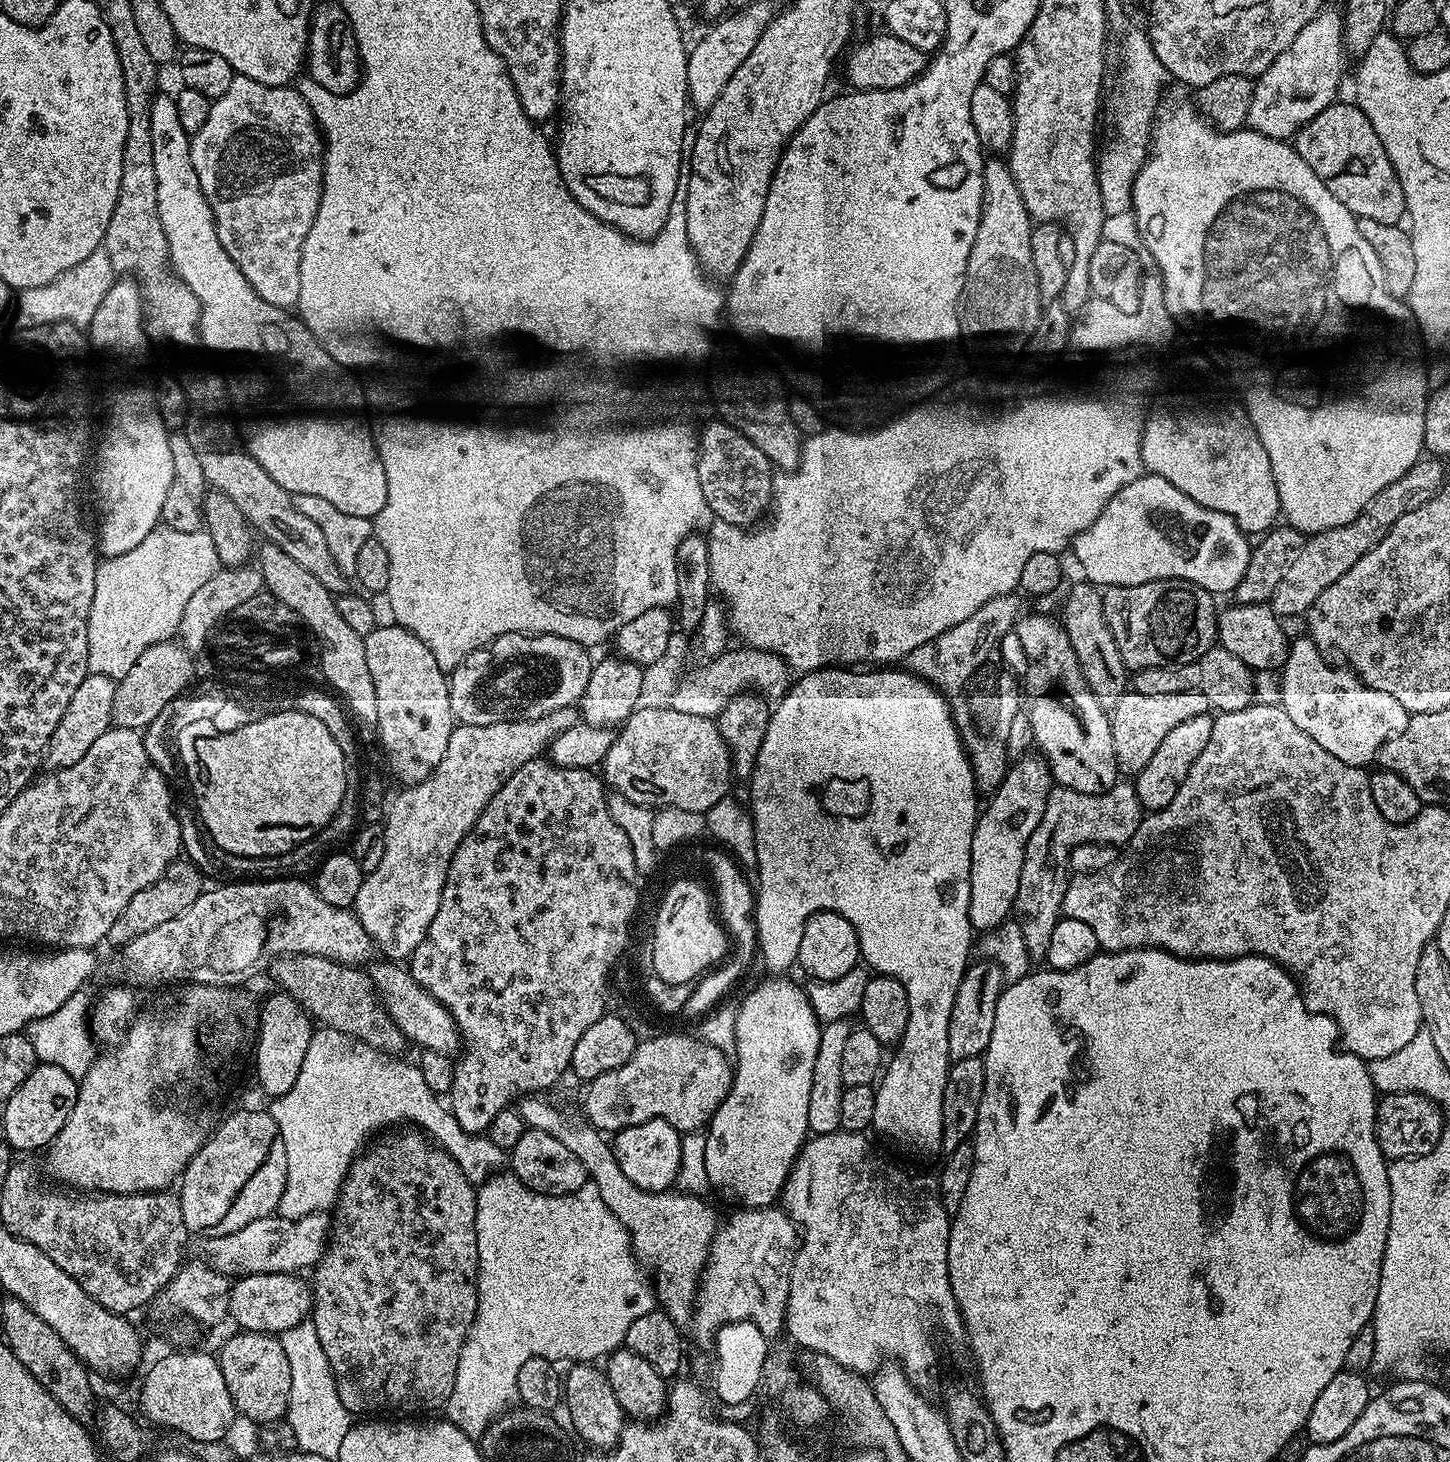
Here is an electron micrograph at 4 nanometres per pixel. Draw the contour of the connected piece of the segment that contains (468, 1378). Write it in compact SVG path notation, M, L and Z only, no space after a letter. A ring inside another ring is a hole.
M501 1170L489 1176L483 1184L476 1188L476 1241L478 1242L478 1262L480 1263L476 1279L478 1286L476 1317L467 1338L464 1339L464 1345L458 1358L458 1374L454 1378L454 1390L446 1405L448 1421L454 1426L458 1426L458 1430L462 1430L467 1436L473 1438L483 1436L485 1430L499 1416L504 1415L519 1401L520 1395L516 1379L518 1370L521 1368L522 1362L526 1362L526 1358L546 1356L555 1358L557 1361L568 1359L568 1362L596 1362L599 1361L599 1356L607 1358L623 1345L626 1330L630 1330L631 1324L637 1318L642 1318L642 1314L653 1311L658 1304L650 1284L648 1288L647 1282L644 1281L643 1274L645 1275L645 1273L632 1251L632 1241L628 1232L622 1226L622 1222L618 1222L616 1215L606 1206L606 1202L602 1200L598 1186L591 1182L582 1185L578 1191L565 1196L547 1196L541 1192L535 1192L533 1188L527 1188L511 1170Z

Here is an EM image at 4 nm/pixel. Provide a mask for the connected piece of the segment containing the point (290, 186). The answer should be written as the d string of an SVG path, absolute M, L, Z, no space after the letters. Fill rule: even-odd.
M239 74L233 75L226 94L212 101L210 115L207 116L202 130L198 130L196 136L191 137L192 149L190 158L194 162L194 170L198 174L198 182L202 186L202 194L210 202L212 213L216 219L218 238L222 246L234 258L236 265L246 274L250 286L266 302L270 302L279 308L291 309L298 302L298 290L302 286L302 242L306 242L306 234L310 234L310 226L314 226L314 214L318 214L318 206L322 198L322 186L324 185L324 137L320 125L316 122L316 116L310 110L310 106L301 98L299 92L292 86L275 88L262 82L254 82L254 78L246 78Z

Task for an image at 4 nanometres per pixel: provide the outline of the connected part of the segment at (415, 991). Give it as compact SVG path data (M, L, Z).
M383 962L376 969L370 972L375 983L377 992L380 993L380 1000L388 1016L402 1030L405 1041L409 1045L420 1044L421 1049L429 1048L435 1052L452 1054L461 1047L460 1032L456 1029L456 1023L448 1008L442 1006L414 979L407 967L396 962Z

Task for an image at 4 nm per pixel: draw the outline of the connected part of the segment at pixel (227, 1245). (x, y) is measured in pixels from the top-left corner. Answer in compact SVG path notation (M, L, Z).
M315 1212L298 1220L291 1220L279 1214L273 1214L266 1218L260 1218L258 1222L250 1222L250 1226L244 1226L242 1230L236 1230L234 1234L224 1234L218 1238L207 1238L203 1241L207 1263L218 1272L233 1274L237 1277L250 1274L266 1274L267 1272L299 1273L299 1268L315 1269L316 1263L324 1255L324 1249L330 1240L330 1216L328 1212Z

